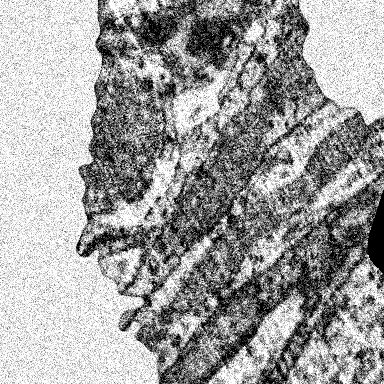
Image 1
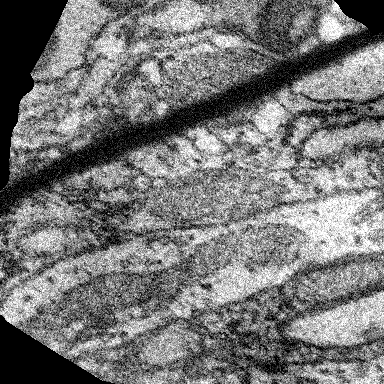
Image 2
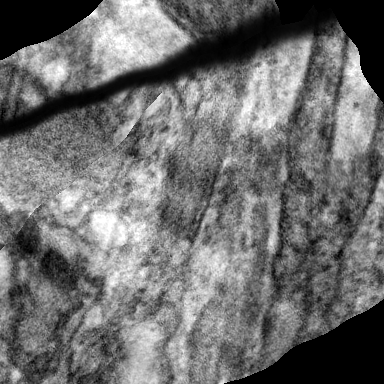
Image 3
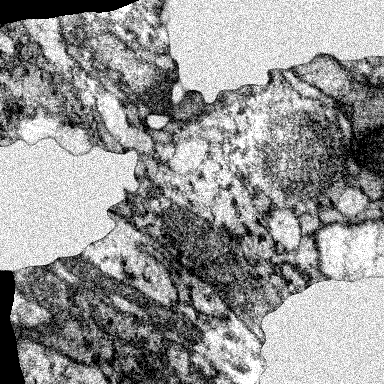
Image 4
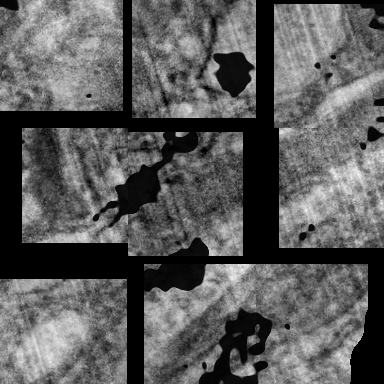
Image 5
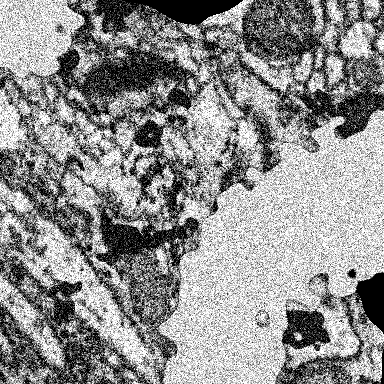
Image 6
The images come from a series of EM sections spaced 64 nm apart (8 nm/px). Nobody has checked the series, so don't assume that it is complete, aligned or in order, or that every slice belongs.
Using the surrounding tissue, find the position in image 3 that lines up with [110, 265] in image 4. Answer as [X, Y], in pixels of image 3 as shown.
[240, 262]

